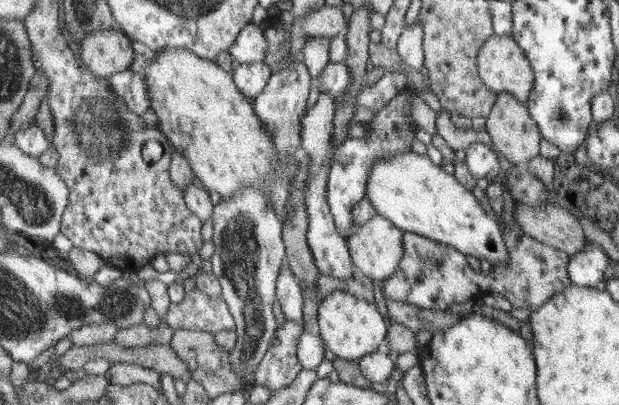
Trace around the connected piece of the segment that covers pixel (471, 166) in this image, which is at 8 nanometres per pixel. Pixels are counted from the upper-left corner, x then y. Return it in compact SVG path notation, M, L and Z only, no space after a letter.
M484 141L471 144L465 152L465 163L474 178L486 178L490 182L500 174L498 156Z

